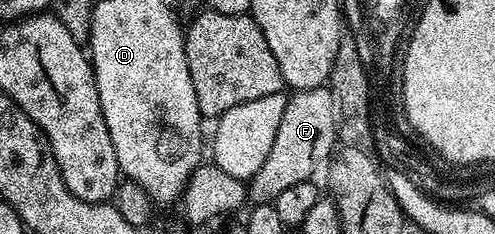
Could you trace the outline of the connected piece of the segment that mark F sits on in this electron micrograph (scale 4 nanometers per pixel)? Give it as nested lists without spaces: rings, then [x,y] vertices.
[[[329,88],[304,89],[293,96],[284,107],[276,139],[272,139],[272,148],[268,150],[268,159],[264,159],[260,171],[256,171],[248,182],[248,201],[251,206],[271,204],[276,195],[283,193],[286,188],[311,180],[315,176],[313,173],[318,168],[321,170],[335,152],[339,140],[338,115]]]

